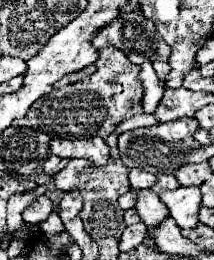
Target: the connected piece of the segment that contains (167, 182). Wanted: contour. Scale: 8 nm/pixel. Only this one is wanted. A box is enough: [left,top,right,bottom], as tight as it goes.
[152,174,180,194]

